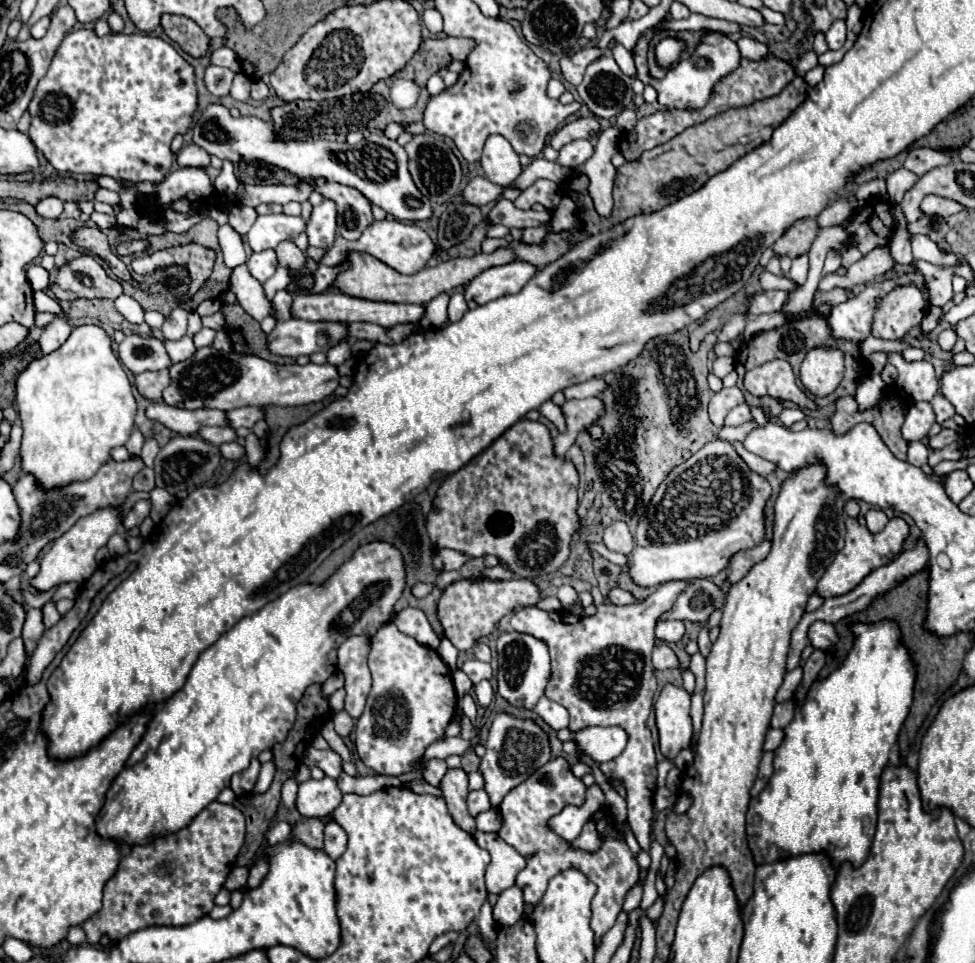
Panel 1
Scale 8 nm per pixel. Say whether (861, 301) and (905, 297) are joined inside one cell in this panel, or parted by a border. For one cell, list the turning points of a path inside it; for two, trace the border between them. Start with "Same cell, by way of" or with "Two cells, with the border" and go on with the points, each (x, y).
Two cells, with the border (871, 335), (874, 314), (878, 309), (879, 299), (885, 298), (896, 288), (906, 286), (918, 287), (926, 294)

